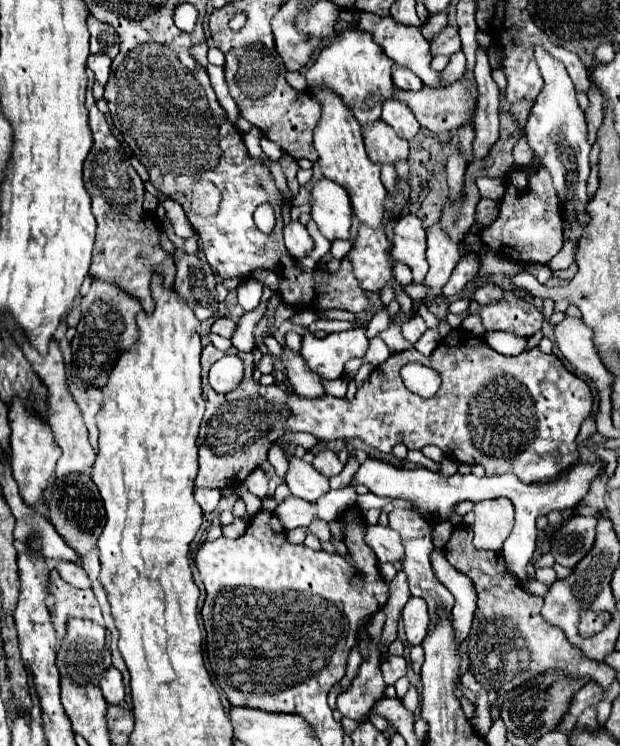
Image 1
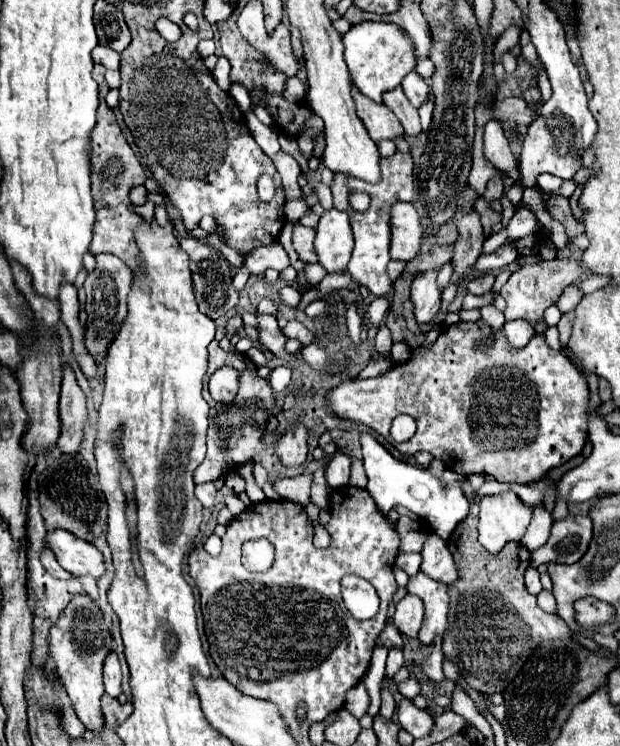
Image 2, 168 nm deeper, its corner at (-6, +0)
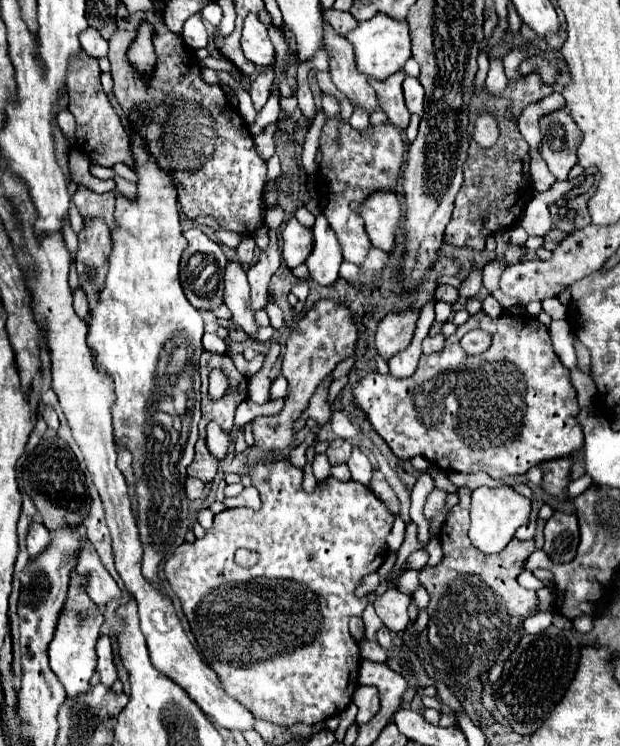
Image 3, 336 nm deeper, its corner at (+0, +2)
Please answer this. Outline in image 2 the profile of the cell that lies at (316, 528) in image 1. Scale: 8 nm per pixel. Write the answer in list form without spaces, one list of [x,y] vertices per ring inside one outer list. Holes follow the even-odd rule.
[[[321,465],[319,469],[315,469],[313,473],[313,485],[311,485],[311,501],[319,507],[319,509],[329,509],[329,485],[325,481],[325,465]]]

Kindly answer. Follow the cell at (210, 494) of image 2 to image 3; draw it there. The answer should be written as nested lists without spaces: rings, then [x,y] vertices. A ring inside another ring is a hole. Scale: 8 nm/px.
[[[187,477],[187,481],[185,481],[185,491],[187,491],[187,497],[189,497],[189,499],[201,499],[201,497],[205,495],[205,483],[201,483],[199,479]]]

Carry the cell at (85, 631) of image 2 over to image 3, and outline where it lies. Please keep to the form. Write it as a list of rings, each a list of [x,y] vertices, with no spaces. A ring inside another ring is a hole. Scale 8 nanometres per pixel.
[[[71,573],[69,595],[67,595],[65,607],[61,609],[53,639],[49,643],[49,665],[53,673],[57,675],[59,683],[65,687],[65,693],[69,699],[89,691],[89,681],[95,675],[95,667],[97,667],[95,643],[99,637],[99,627],[103,625],[103,615],[97,611],[97,605],[85,593],[81,581],[83,581],[81,575]]]

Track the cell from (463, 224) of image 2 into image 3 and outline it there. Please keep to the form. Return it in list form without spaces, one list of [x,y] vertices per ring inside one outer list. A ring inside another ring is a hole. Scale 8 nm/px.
[[[439,285],[435,291],[439,301],[447,301],[447,303],[455,303],[457,301],[457,289],[453,285]]]

